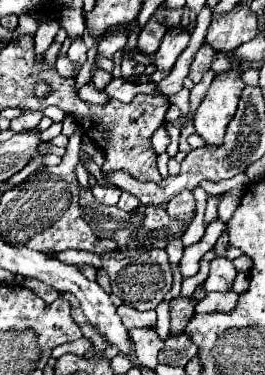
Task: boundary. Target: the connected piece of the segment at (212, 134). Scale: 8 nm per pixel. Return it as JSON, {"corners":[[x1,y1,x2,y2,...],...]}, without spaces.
{"corners":[[228,71,212,81,204,101,194,113,196,133,206,141,206,145,220,145,224,139,226,127,236,113,242,87,244,83,234,71]]}

